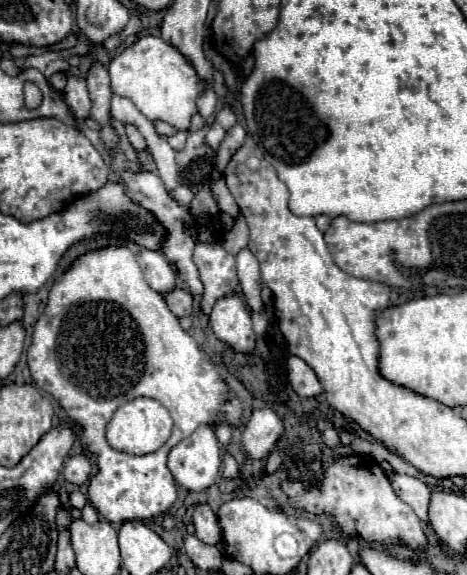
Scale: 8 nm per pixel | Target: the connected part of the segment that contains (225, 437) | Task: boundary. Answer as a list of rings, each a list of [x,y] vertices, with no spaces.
[[[218,423],[216,425],[216,437],[223,449],[228,448],[232,439],[232,427],[228,423]]]

